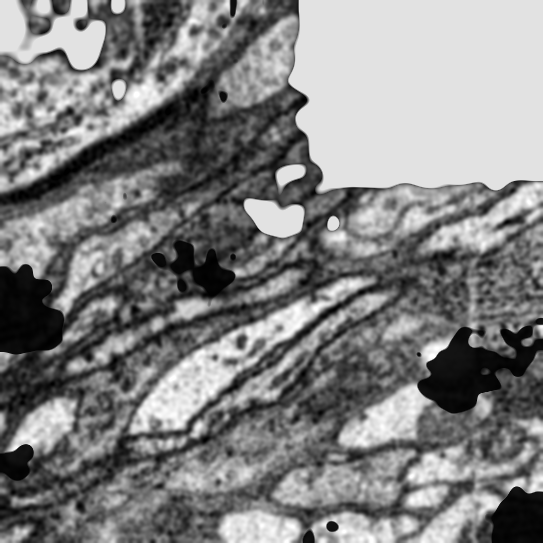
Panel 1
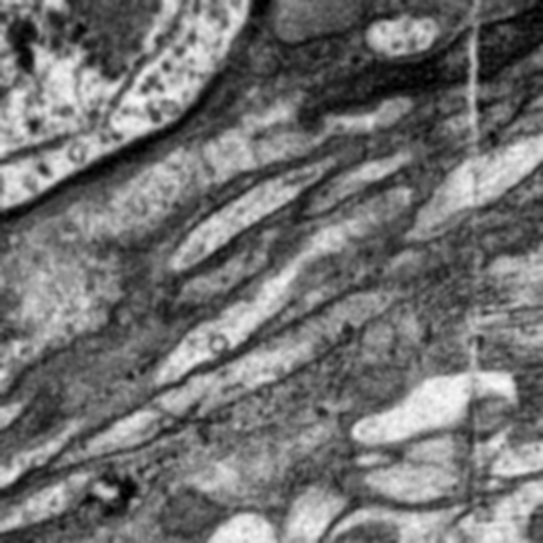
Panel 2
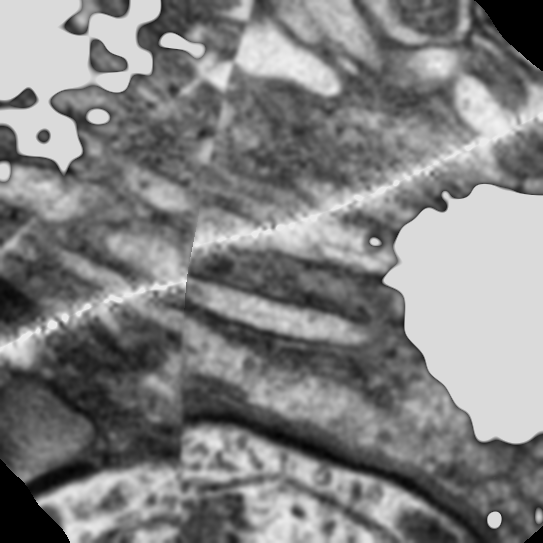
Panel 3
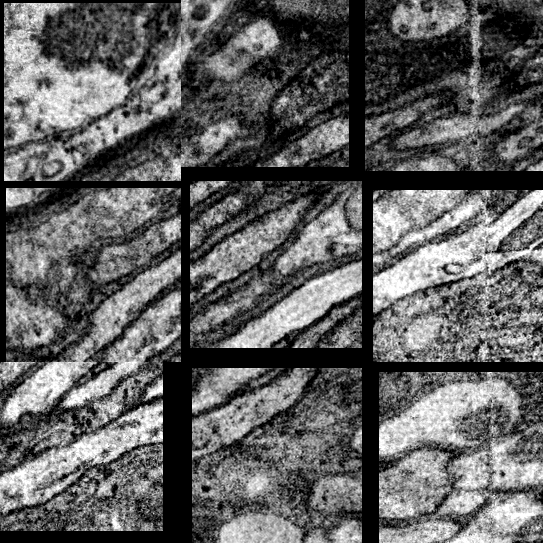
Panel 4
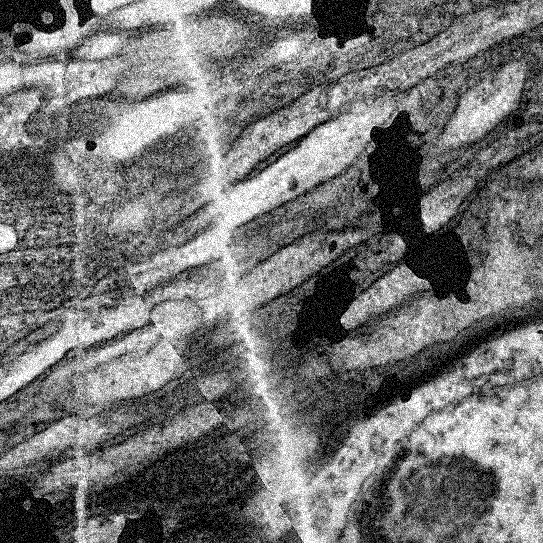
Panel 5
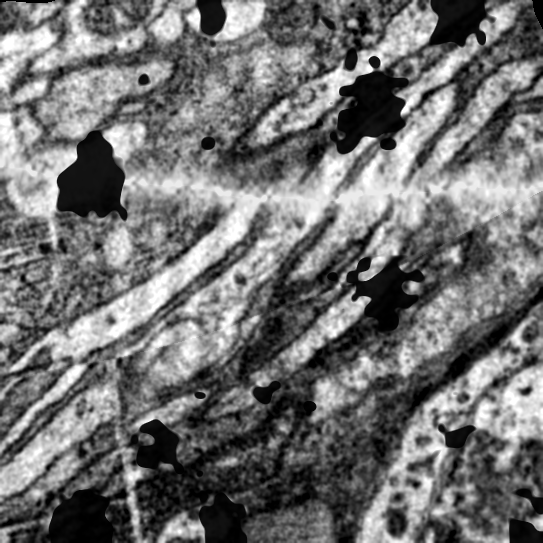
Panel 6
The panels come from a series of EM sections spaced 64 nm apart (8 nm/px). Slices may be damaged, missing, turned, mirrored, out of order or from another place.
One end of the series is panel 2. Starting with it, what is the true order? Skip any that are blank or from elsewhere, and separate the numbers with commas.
2, 3, 6, 4, 5, 1

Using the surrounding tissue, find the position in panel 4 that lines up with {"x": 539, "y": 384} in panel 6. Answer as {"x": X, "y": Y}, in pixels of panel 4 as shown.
{"x": 55, "y": 115}

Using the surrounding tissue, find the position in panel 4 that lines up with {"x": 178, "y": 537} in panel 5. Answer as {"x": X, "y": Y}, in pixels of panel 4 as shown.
{"x": 377, "y": 14}

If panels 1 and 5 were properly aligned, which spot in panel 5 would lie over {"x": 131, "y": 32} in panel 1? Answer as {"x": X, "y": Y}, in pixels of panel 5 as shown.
{"x": 404, "y": 492}

